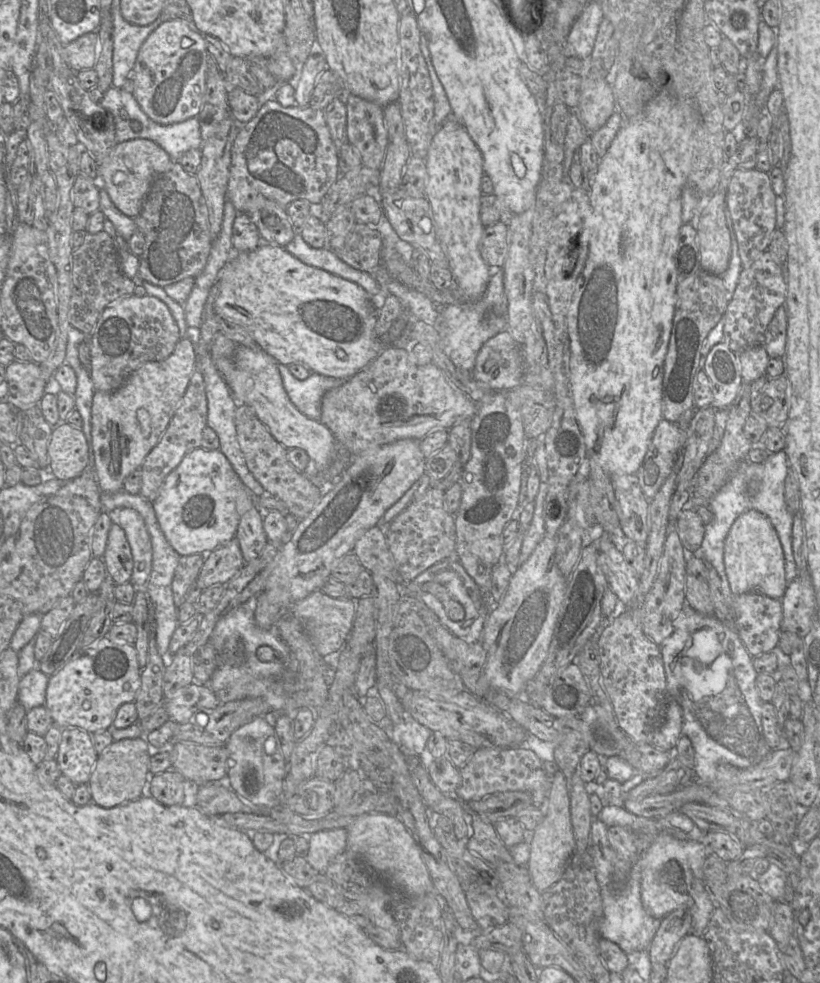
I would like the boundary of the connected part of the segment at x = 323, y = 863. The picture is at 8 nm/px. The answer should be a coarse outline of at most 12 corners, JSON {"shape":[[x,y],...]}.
{"shape":[[345,828],[308,836],[305,859],[317,873],[347,848]]}

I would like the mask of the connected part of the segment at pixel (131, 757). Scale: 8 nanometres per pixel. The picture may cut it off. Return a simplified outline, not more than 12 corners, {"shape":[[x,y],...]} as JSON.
{"shape":[[145,737],[111,743],[87,783],[112,808],[138,799],[151,776]]}

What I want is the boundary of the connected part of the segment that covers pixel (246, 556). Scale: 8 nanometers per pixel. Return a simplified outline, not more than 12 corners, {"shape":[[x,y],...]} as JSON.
{"shape":[[256,507],[240,516],[235,538],[245,563],[268,541]]}

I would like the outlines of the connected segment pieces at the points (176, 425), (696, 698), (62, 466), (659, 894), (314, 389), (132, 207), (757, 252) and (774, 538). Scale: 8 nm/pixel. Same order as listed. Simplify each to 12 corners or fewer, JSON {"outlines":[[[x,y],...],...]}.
{"outlines":[[[199,367],[164,433],[140,466],[139,495],[200,446],[207,397]],[[685,603],[660,645],[694,780],[770,752],[753,657]],[[53,425],[48,470],[69,481],[88,464],[84,433]],[[660,832],[642,857],[641,902],[656,919],[688,908],[703,936],[716,904],[704,842]],[[278,363],[295,407],[320,421],[323,395],[346,380],[311,373],[297,379]],[[156,142],[117,143],[98,182],[135,218],[173,160]],[[737,169],[726,204],[742,268],[776,229],[769,172]],[[754,509],[724,544],[734,596],[781,599],[788,582],[779,537]]]}

